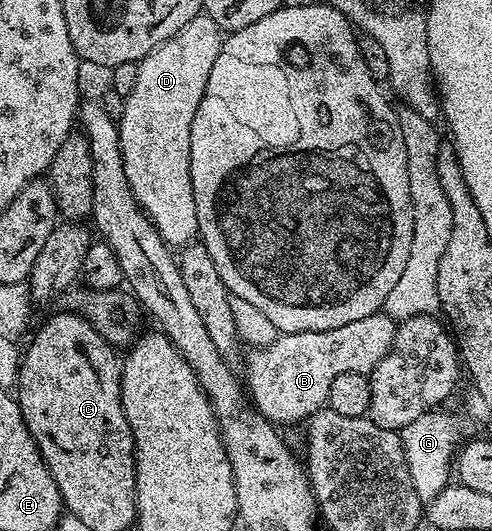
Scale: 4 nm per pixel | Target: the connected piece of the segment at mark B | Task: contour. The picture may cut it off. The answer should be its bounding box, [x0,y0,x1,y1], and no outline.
[246,312,397,424]

